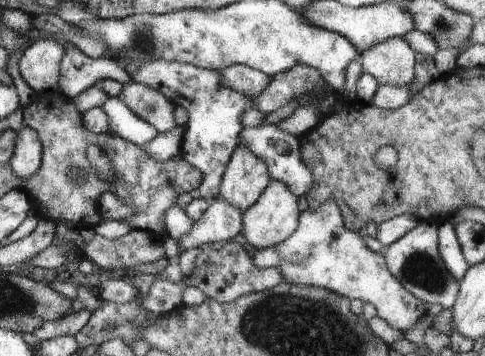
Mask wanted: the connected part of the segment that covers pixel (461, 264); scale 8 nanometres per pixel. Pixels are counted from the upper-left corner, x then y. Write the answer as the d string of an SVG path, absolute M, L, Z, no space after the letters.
M444 220L438 224L438 252L441 260L445 264L451 276L457 281L465 275L469 267L463 259L455 232L454 226L450 224L449 220Z

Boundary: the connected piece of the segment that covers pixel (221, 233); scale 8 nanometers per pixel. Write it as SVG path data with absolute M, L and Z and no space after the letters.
M214 198L203 215L192 222L189 231L177 239L179 251L218 246L240 232L241 213L224 201Z

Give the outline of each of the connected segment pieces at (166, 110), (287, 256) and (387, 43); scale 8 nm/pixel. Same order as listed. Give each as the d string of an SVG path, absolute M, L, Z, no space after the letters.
M125 83L117 96L142 121L146 121L156 132L163 133L176 127L172 116L175 108L157 90L140 83Z
M332 199L325 200L315 209L307 208L301 211L296 230L282 242L259 249L259 252L251 258L251 263L257 269L275 268L283 282L289 285L323 288L349 301L355 299L371 303L377 311L377 317L383 319L391 329L401 332L408 330L429 306L410 296L409 292L401 287L401 284L388 272L382 252L378 254L371 252L362 242L359 233L345 229L339 208Z
M392 37L362 51L357 60L377 83L404 85L414 78L414 54L401 37Z

